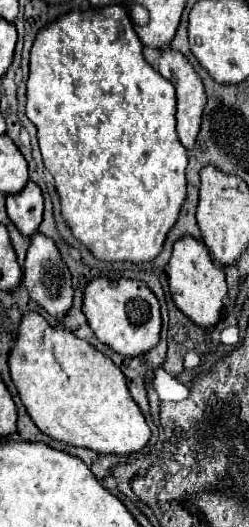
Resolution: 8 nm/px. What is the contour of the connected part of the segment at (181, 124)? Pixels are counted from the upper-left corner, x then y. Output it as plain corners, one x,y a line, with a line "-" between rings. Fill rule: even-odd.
169,48
161,50
159,74
177,90
177,134
181,144
191,150
199,136
203,106
207,104
203,82
187,58

